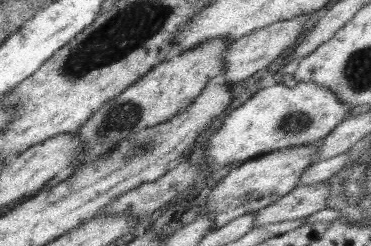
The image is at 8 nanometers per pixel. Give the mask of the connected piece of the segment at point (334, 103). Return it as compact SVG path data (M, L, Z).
M280 83L266 87L237 106L220 129L208 137L204 167L238 166L274 151L318 144L346 120L346 115L348 105L344 105L330 88L318 83L298 83L293 87Z

